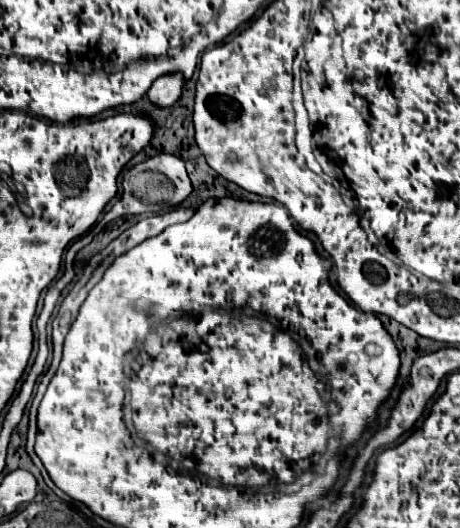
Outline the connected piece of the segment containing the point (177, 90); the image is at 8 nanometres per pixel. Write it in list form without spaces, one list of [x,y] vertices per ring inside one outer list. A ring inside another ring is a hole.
[[[163,74],[153,82],[147,96],[157,106],[171,106],[181,96],[183,84],[185,84],[183,74]]]

